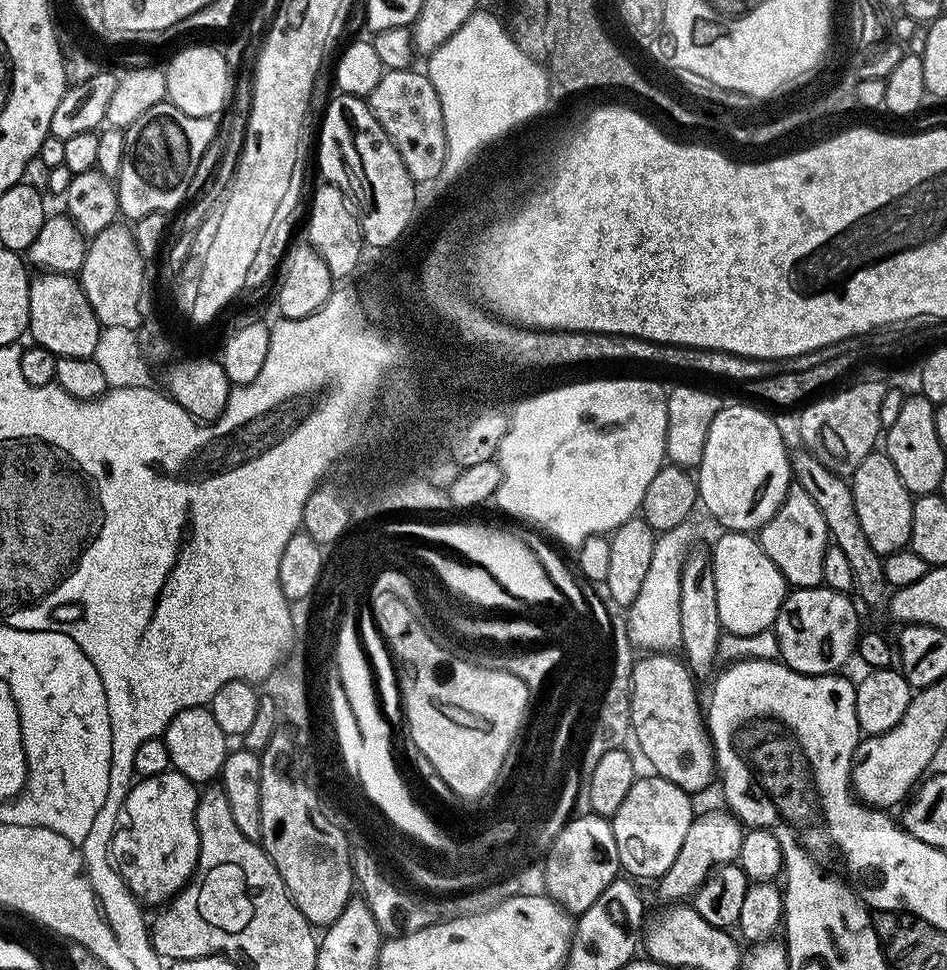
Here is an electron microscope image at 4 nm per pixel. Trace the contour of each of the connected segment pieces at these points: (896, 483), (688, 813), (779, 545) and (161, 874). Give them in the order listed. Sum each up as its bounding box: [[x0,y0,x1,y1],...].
[[850,450,912,557],[610,775,694,881],[758,484,830,588],[110,770,200,906]]

